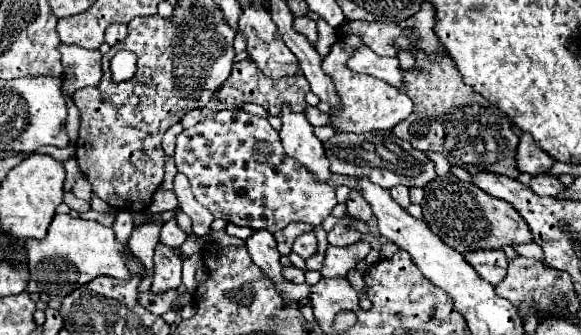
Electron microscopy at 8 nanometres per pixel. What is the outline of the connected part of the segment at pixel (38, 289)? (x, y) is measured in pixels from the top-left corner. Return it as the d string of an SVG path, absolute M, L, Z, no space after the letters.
M55 215L45 239L25 241L29 257L29 293L47 293L51 299L63 299L77 287L89 283L95 277L109 275L117 279L127 279L129 269L121 259L121 251L127 249L115 241L113 229L103 227L97 221L75 219L71 215Z

